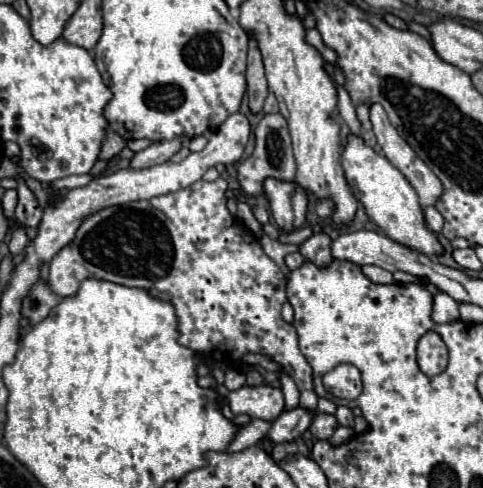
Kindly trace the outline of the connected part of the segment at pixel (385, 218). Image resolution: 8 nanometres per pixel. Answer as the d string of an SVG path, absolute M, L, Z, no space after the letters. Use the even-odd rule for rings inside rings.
M351 134L341 158L343 158L343 170L349 182L349 188L353 190L355 198L363 204L367 216L375 222L375 226L379 226L389 238L393 238L395 242L403 244L409 250L417 250L429 256L431 254L441 256L445 252L435 232L429 230L425 224L425 214L419 204L417 192L407 182L407 178L385 156L365 146L359 136Z

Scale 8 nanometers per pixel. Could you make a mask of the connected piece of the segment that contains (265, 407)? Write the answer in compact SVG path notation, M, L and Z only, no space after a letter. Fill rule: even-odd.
M269 384L243 386L229 392L229 406L233 414L275 420L283 412L283 392L281 388L273 388Z

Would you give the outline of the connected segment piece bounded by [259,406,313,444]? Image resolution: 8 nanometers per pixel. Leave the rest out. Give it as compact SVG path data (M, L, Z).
M293 408L289 412L283 412L273 426L269 428L269 432L259 440L259 444L263 440L269 440L271 444L279 444L279 442L291 442L295 438L299 438L309 426L311 426L313 414L303 410L303 408Z

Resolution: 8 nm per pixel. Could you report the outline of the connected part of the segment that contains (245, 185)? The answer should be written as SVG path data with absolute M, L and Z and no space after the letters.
M263 114L261 122L255 128L253 156L239 166L241 188L251 196L263 194L261 184L267 176L273 176L279 180L293 180L295 178L295 158L293 158L293 148L291 148L291 136L289 136L287 122L281 114Z

